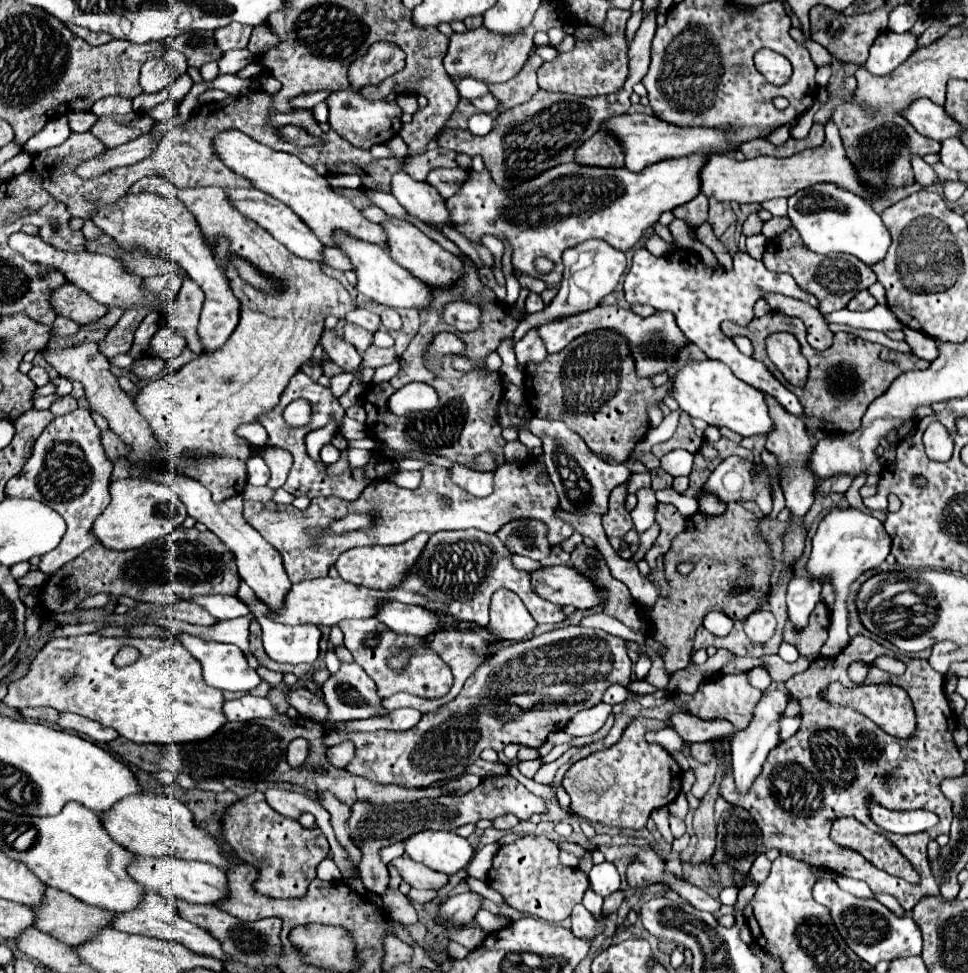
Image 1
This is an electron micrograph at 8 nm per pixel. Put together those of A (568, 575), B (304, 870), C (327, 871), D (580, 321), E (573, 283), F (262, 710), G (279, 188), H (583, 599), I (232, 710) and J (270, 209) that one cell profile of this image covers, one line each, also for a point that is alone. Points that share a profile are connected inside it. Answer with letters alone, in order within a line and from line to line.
A H
B
C
D
E
F I
G
J

